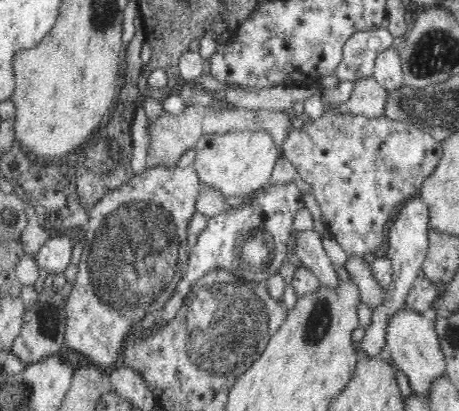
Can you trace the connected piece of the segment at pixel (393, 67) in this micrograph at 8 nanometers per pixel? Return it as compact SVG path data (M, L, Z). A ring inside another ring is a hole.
M391 46L387 50L381 50L379 55L373 68L373 77L388 92L402 88L405 82L398 49Z

